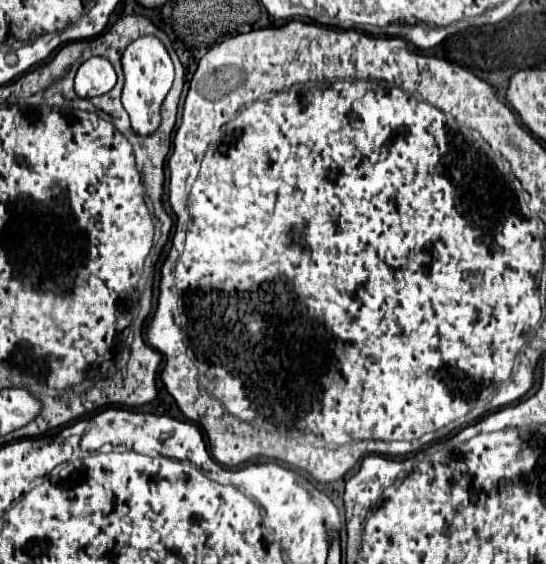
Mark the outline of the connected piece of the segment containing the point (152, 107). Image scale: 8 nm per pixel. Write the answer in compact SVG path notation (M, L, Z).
M152 35L140 37L126 47L121 58L126 83L122 90L121 101L130 115L132 129L138 135L152 135L160 127L160 107L164 97L168 95L174 81L174 65L166 51L166 47Z

